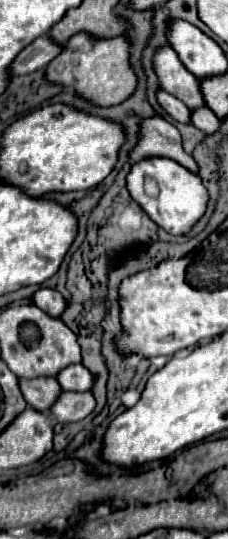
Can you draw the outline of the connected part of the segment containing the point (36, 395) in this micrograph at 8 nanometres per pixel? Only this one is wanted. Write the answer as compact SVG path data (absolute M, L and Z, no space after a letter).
M19 378L19 386L25 402L39 412L47 412L61 394L61 386L55 378Z

